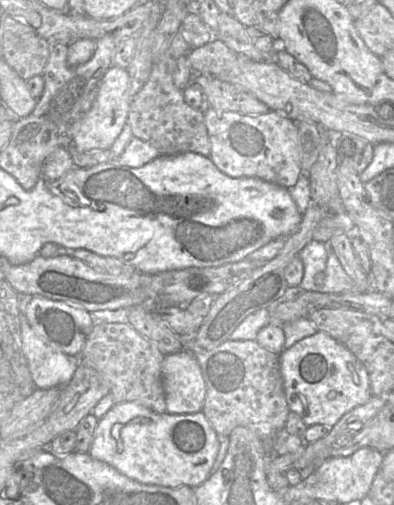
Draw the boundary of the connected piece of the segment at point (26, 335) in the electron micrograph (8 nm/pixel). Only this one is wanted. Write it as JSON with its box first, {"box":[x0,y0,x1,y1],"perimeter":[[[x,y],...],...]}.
{"box":[20,314,79,388],"perimeter":[[[24,314],[20,319],[21,350],[36,388],[65,386],[73,377],[79,356],[68,355],[45,342],[30,326]]]}

